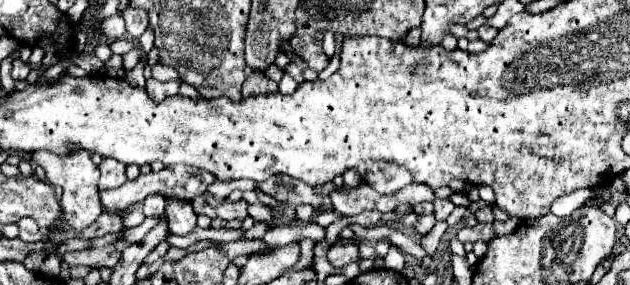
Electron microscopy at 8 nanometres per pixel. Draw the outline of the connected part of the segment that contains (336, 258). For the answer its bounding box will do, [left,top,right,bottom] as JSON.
[326,244,362,268]

